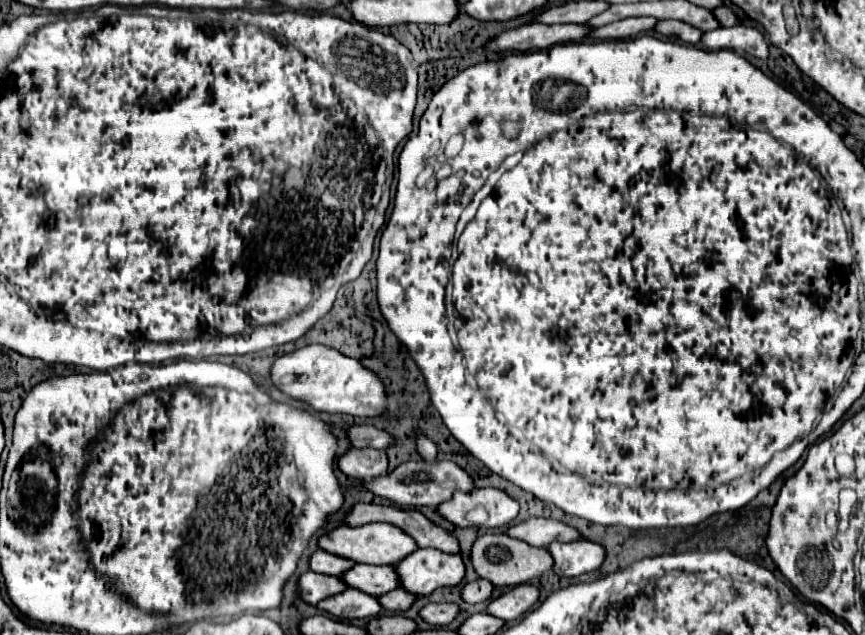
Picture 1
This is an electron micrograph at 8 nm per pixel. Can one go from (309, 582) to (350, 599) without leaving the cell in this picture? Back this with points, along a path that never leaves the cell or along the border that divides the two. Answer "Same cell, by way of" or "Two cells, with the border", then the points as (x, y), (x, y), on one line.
Two cells, with the border (317, 606), (320, 601), (332, 597), (332, 595), (343, 593), (349, 588)

